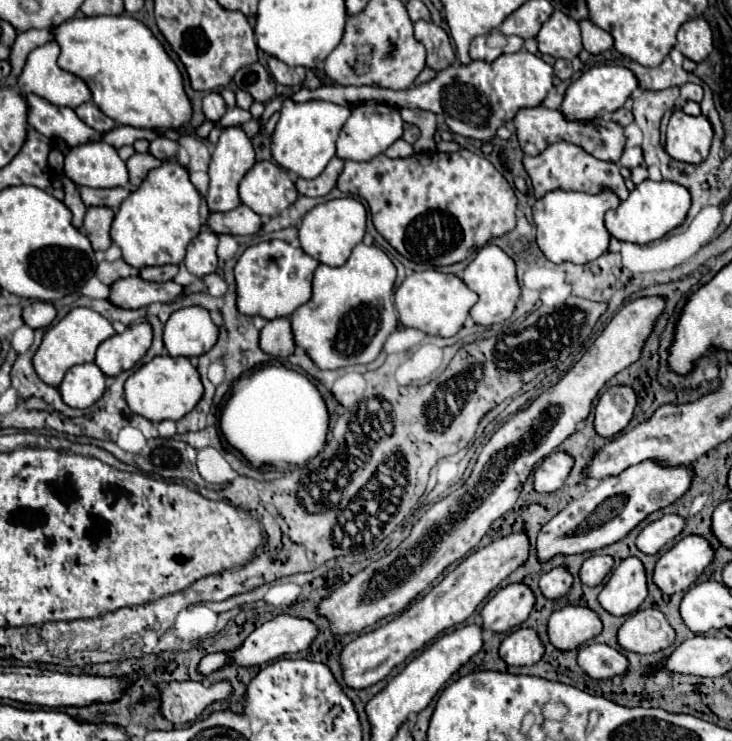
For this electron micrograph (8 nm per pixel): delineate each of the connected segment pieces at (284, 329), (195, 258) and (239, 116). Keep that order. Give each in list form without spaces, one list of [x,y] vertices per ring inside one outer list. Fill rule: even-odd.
[[[272,319],[268,321],[260,331],[260,349],[272,357],[288,357],[294,353],[294,337],[290,321],[284,319]]]
[[[200,231],[192,239],[192,243],[188,245],[186,259],[184,259],[186,269],[196,277],[204,277],[204,275],[214,273],[218,269],[216,247],[218,247],[218,237],[214,233]]]
[[[234,107],[216,125],[220,125],[220,127],[236,127],[236,125],[242,125],[246,121],[250,121],[250,113],[244,111],[244,109],[240,109],[240,107]]]

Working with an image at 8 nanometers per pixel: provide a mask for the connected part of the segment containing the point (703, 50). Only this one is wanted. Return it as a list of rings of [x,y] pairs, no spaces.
[[[698,17],[684,23],[678,31],[676,49],[684,57],[692,59],[694,63],[700,63],[702,59],[706,59],[712,53],[712,31],[706,19]]]

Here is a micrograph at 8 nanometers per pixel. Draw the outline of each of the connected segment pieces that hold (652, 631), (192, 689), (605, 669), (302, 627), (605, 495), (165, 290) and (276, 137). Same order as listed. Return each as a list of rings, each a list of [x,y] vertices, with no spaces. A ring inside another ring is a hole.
[[[642,609],[632,613],[618,631],[618,643],[626,651],[656,653],[670,647],[676,631],[658,609]]]
[[[170,681],[166,687],[160,687],[160,713],[174,725],[184,725],[196,721],[200,713],[214,701],[226,699],[232,691],[228,681],[204,687],[196,681]],[[172,705],[180,705],[180,713],[172,715]]]
[[[604,643],[582,647],[578,653],[578,665],[592,679],[612,679],[628,671],[628,659],[620,651]]]
[[[278,615],[270,621],[266,621],[264,625],[256,627],[240,647],[236,647],[234,651],[218,651],[218,653],[208,653],[200,659],[198,663],[198,673],[200,675],[210,675],[214,671],[220,671],[226,665],[238,665],[238,667],[254,667],[254,665],[264,665],[268,661],[274,661],[286,653],[298,653],[298,651],[306,651],[310,647],[310,643],[316,639],[318,635],[318,627],[310,621],[310,619],[300,619],[300,617],[292,617],[292,615]]]
[[[644,461],[638,463],[630,469],[626,469],[624,473],[620,473],[618,477],[608,477],[604,481],[600,481],[594,487],[588,487],[584,493],[580,493],[566,509],[562,509],[558,515],[554,515],[540,531],[536,537],[536,557],[540,563],[550,561],[556,555],[578,555],[578,553],[592,553],[598,551],[606,545],[612,545],[620,539],[624,539],[640,521],[644,521],[650,513],[664,509],[668,505],[672,505],[680,495],[684,495],[688,491],[692,483],[692,471],[682,465],[682,467],[668,467],[664,469],[662,465],[654,463],[654,461]]]
[[[128,277],[118,279],[110,285],[110,303],[116,303],[116,307],[128,307],[128,309],[142,309],[152,303],[170,303],[182,293],[182,285],[176,285],[174,281],[166,283],[150,283],[140,277]]]
[[[284,99],[280,119],[270,137],[270,151],[274,161],[302,179],[314,179],[324,171],[328,161],[334,157],[336,137],[348,117],[350,107],[342,107],[330,101],[312,99],[306,103],[296,103],[292,99]]]

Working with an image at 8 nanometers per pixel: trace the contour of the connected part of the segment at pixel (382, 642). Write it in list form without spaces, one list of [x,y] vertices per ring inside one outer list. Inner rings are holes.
[[[524,531],[514,533],[510,537],[502,537],[466,557],[452,573],[448,573],[436,587],[432,587],[420,601],[410,605],[402,615],[382,625],[380,629],[360,635],[352,643],[344,647],[340,653],[340,661],[344,667],[346,683],[354,689],[370,687],[384,679],[396,665],[400,665],[408,655],[422,649],[444,629],[450,629],[462,621],[466,621],[476,607],[484,601],[484,597],[504,581],[518,565],[522,565],[528,557],[528,535]]]

